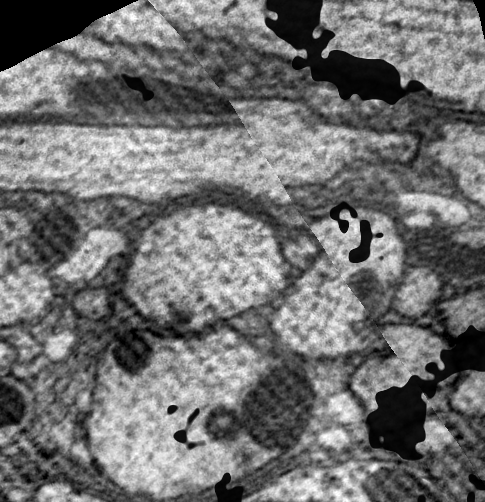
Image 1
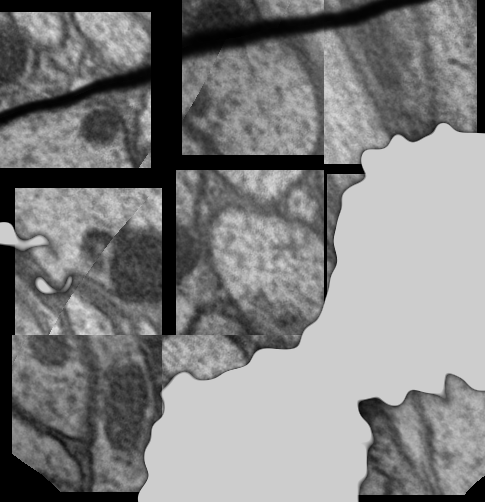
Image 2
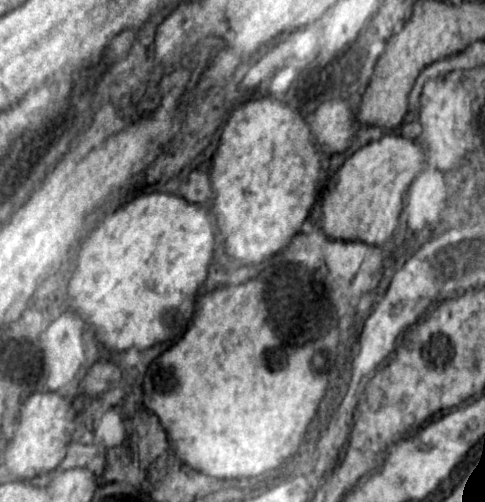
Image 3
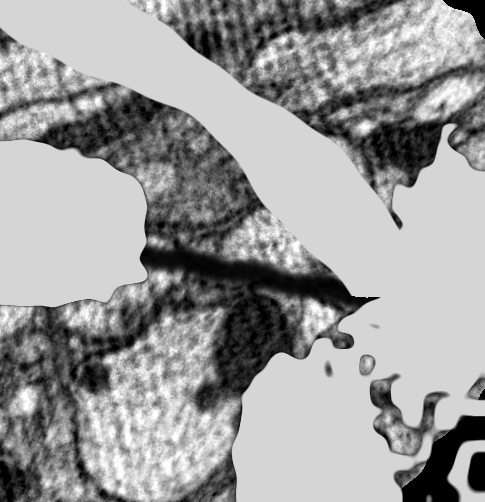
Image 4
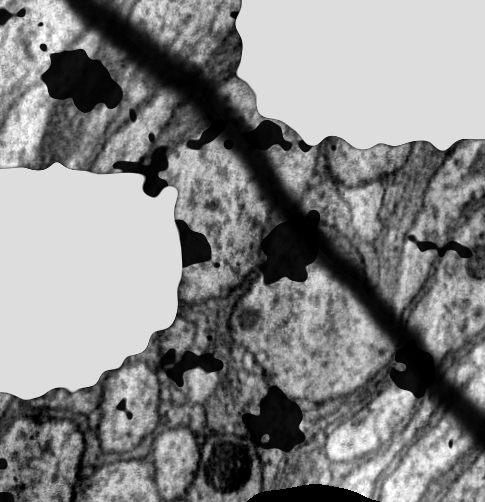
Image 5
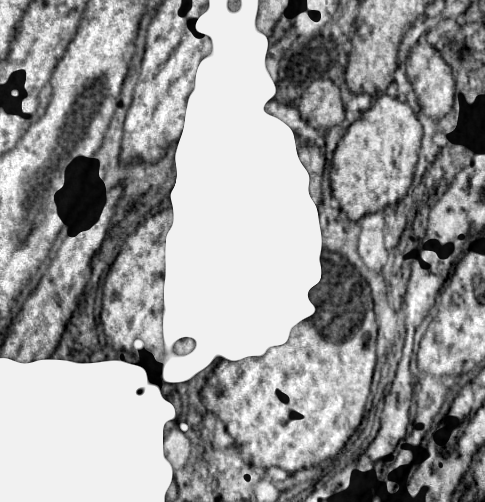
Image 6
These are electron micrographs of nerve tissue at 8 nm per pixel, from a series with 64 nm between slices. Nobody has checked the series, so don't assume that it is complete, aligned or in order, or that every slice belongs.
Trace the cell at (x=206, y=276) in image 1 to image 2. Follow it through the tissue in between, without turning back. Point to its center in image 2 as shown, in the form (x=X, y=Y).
(x=249, y=91)

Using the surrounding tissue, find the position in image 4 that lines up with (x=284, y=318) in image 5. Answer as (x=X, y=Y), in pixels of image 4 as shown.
(x=118, y=400)

